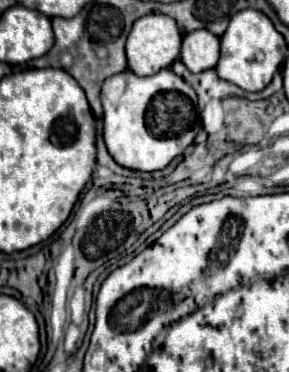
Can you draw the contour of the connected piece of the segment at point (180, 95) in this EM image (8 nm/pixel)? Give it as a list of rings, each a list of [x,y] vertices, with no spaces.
[[[125,69],[105,79],[101,91],[103,103],[103,139],[109,155],[133,171],[165,169],[177,155],[189,147],[201,129],[197,115],[197,95],[171,69],[161,69],[149,77],[137,77]]]

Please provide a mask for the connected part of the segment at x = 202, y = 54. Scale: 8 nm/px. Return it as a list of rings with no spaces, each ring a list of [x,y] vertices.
[[[197,29],[183,37],[181,61],[191,73],[213,69],[219,61],[219,37],[207,29]]]

